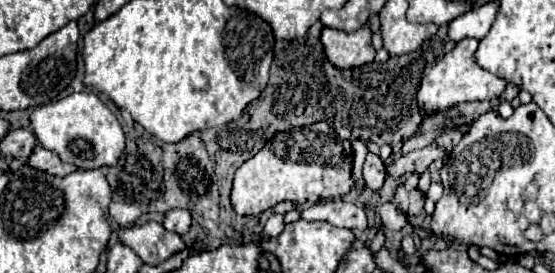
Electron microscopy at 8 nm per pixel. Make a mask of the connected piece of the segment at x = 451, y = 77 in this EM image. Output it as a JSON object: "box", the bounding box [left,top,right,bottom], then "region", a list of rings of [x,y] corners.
{"box":[416,38,506,116],"region":[[[474,38],[460,40],[456,44],[456,48],[452,52],[448,52],[440,62],[436,62],[436,66],[422,78],[422,86],[418,90],[416,102],[418,102],[418,108],[424,112],[424,116],[444,112],[444,110],[448,110],[452,106],[458,106],[458,104],[464,104],[464,102],[494,100],[504,92],[506,82],[500,80],[498,76],[482,70],[474,62],[476,48],[478,48],[478,40],[474,40]]]}

